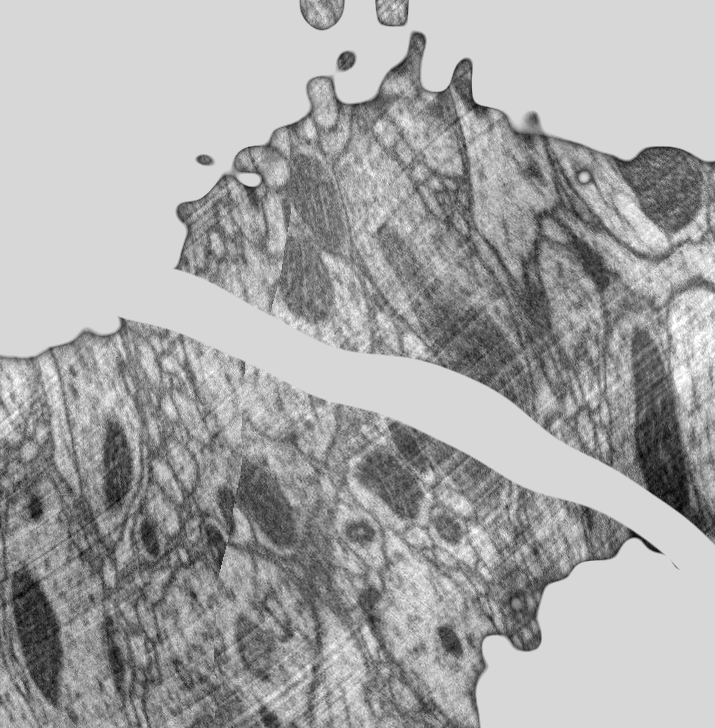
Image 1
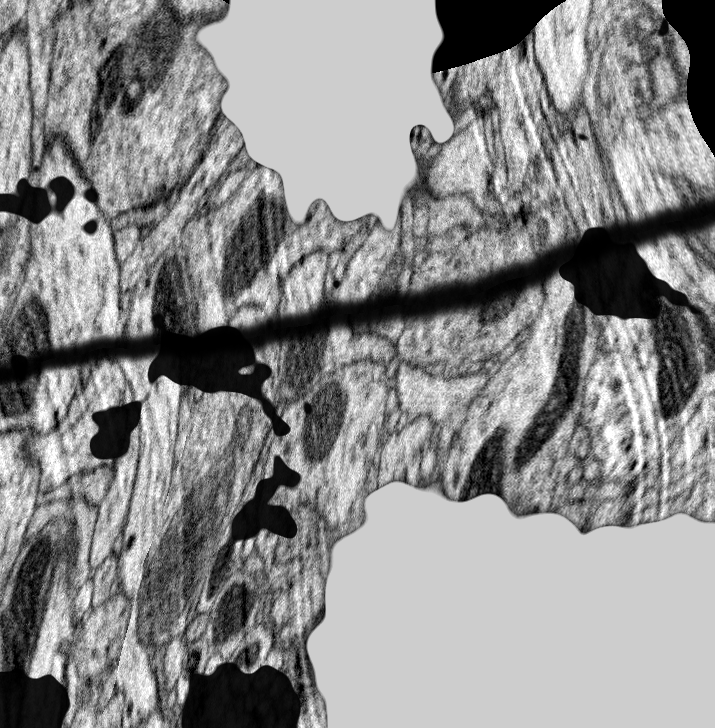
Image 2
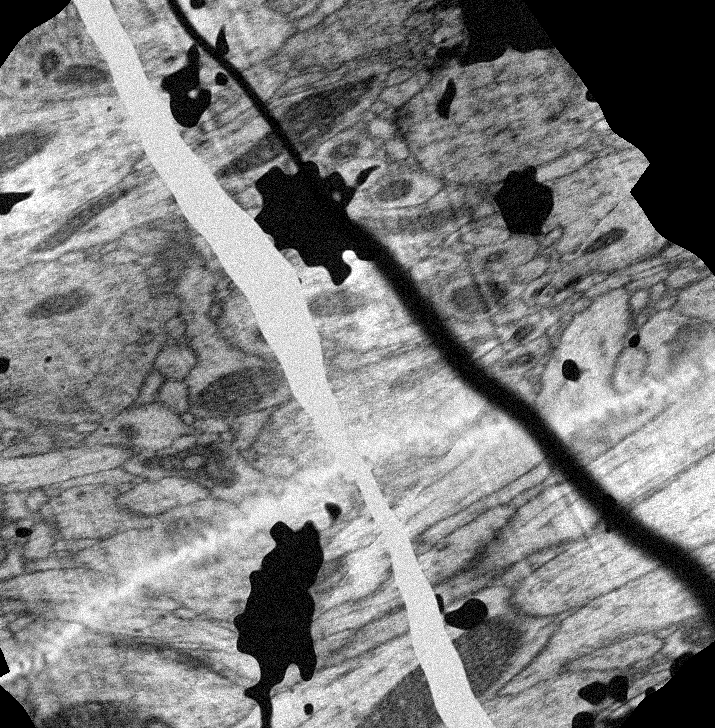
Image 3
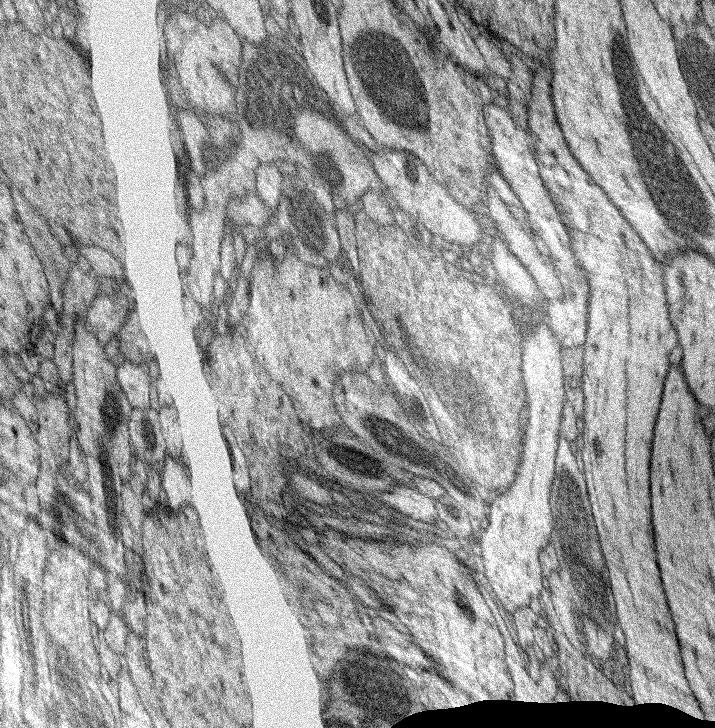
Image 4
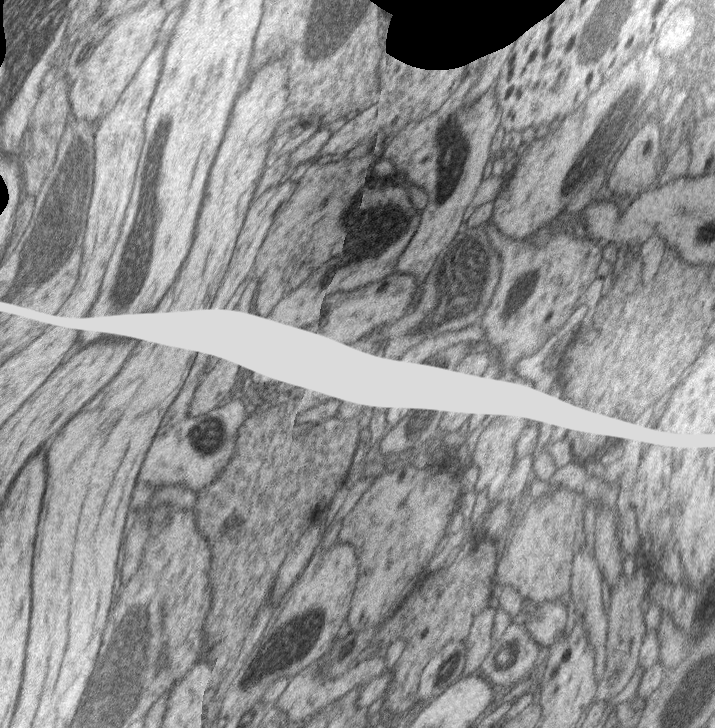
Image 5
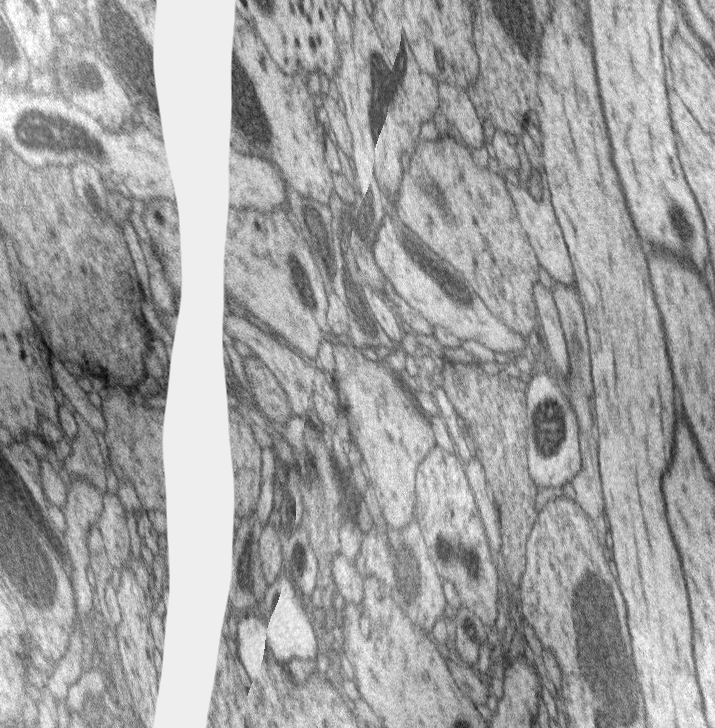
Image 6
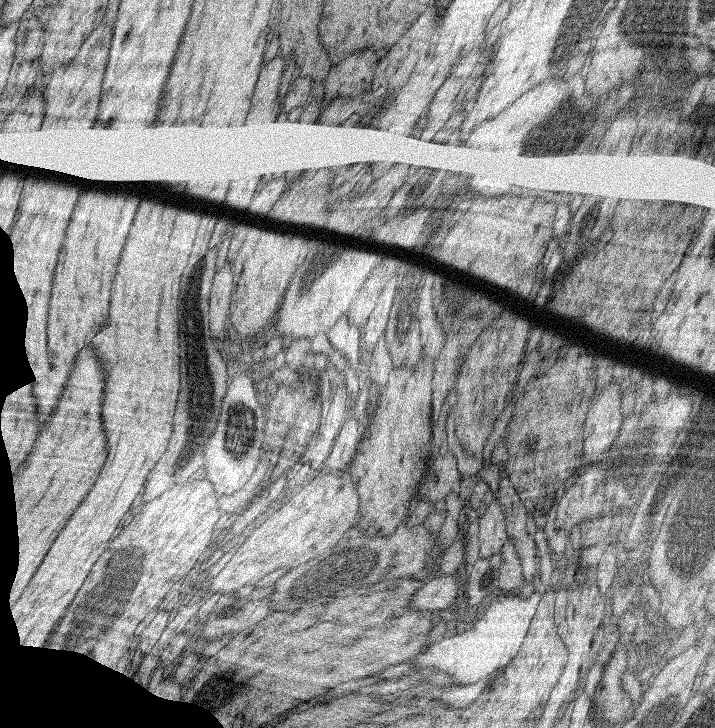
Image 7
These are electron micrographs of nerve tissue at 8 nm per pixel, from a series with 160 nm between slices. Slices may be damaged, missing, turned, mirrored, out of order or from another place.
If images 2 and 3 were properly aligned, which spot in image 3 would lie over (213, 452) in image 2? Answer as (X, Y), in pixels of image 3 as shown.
(436, 398)

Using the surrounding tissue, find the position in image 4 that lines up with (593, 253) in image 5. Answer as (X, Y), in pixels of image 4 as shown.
(166, 39)

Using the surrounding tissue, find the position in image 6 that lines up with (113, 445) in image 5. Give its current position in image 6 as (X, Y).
(618, 426)

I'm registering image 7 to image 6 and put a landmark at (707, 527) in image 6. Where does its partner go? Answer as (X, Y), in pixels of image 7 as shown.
(59, 472)

